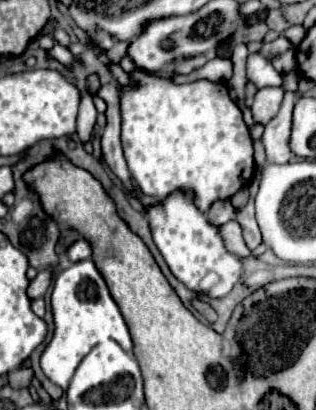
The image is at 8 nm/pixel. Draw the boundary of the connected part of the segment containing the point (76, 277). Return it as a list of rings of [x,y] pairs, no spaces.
[[[92,259],[72,263],[70,267],[62,269],[54,279],[54,291],[52,291],[52,313],[54,313],[54,337],[44,349],[40,357],[42,371],[46,377],[60,385],[62,389],[68,389],[68,383],[82,361],[84,355],[90,353],[90,349],[106,339],[116,341],[124,351],[132,351],[132,339],[128,333],[128,327],[124,323],[124,317],[114,303],[102,275],[98,273]]]

